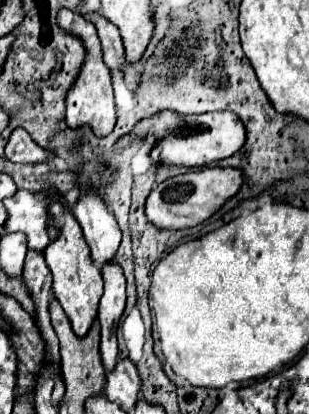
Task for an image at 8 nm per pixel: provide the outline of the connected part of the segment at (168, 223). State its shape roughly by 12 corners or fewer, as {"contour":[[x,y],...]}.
{"contour":[[203,168],[167,178],[145,202],[165,230],[211,218],[243,174]]}

